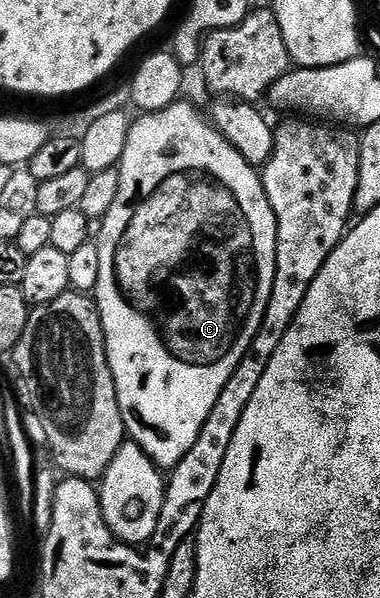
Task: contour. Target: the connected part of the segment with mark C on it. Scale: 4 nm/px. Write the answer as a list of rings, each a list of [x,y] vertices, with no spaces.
[[[178,101],[170,105],[162,111],[150,111],[142,114],[141,119],[134,118],[129,128],[129,136],[127,137],[127,149],[123,149],[123,157],[119,164],[121,176],[119,177],[119,194],[115,196],[115,205],[111,205],[111,213],[107,213],[107,217],[100,220],[99,227],[101,232],[96,232],[95,242],[99,249],[99,281],[95,292],[95,302],[99,313],[101,314],[101,324],[103,325],[103,333],[105,334],[105,352],[107,353],[107,361],[109,368],[113,374],[115,381],[115,389],[117,390],[117,400],[119,401],[119,409],[123,417],[123,425],[127,432],[128,438],[143,449],[143,453],[147,453],[147,457],[159,469],[171,469],[175,465],[179,465],[179,461],[183,461],[183,457],[187,457],[187,453],[191,449],[191,445],[195,445],[195,441],[199,437],[199,433],[203,429],[203,425],[207,421],[207,417],[211,413],[211,409],[219,401],[219,393],[223,393],[223,389],[227,385],[227,381],[235,373],[235,369],[239,365],[239,361],[246,353],[246,349],[253,344],[253,336],[261,330],[261,319],[265,315],[265,310],[269,304],[271,297],[271,289],[275,281],[275,269],[277,268],[277,218],[271,209],[271,205],[265,196],[265,190],[261,184],[261,177],[258,168],[252,167],[247,160],[230,145],[219,132],[213,128],[212,122],[207,121],[204,114],[201,115],[189,103]]]

